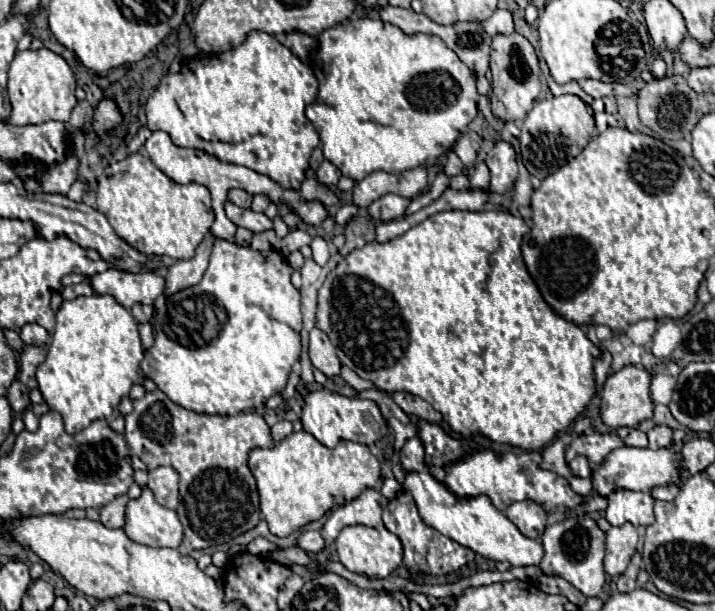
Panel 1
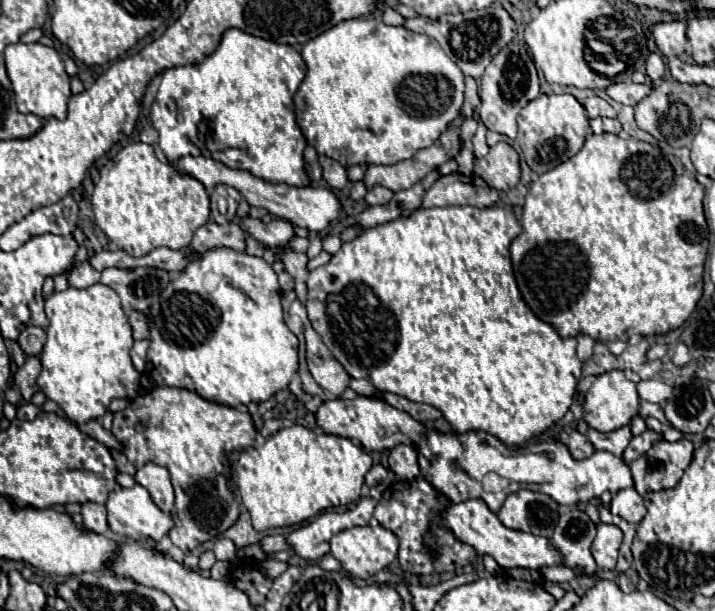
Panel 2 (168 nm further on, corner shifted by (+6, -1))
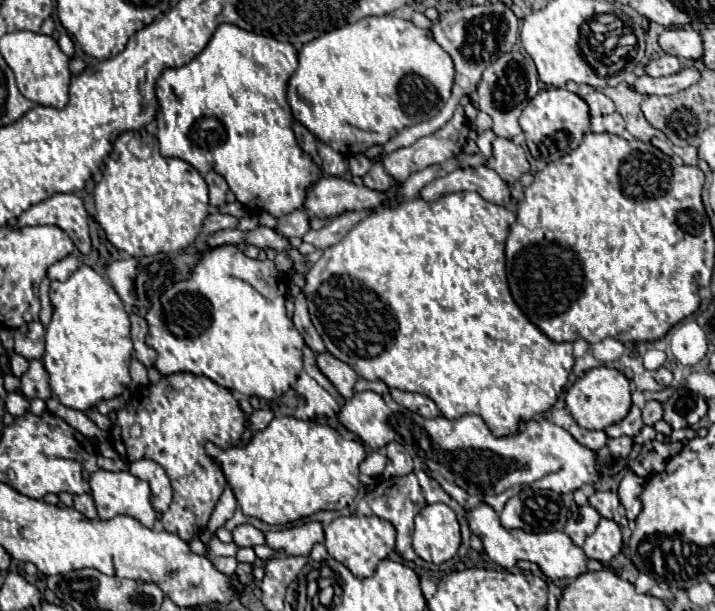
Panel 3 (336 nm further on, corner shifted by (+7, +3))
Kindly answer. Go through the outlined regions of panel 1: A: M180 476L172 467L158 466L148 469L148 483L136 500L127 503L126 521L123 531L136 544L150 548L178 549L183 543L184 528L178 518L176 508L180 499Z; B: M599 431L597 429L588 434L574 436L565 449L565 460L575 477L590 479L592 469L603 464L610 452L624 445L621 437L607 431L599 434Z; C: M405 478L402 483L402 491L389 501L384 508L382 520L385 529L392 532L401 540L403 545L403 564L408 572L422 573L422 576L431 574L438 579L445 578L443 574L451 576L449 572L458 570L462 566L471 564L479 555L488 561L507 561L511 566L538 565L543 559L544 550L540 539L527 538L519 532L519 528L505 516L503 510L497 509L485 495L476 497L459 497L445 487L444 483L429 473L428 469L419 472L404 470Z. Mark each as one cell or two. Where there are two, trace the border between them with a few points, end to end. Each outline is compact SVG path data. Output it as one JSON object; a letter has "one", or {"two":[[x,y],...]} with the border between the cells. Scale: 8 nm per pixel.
{"A":{"two":[[147,486],[158,503],[175,509]]},"B":{"two":[[568,463],[577,455],[582,455],[587,459],[592,468]]},"C":{"two":[[402,489],[410,493],[418,516],[424,523],[477,554]]}}

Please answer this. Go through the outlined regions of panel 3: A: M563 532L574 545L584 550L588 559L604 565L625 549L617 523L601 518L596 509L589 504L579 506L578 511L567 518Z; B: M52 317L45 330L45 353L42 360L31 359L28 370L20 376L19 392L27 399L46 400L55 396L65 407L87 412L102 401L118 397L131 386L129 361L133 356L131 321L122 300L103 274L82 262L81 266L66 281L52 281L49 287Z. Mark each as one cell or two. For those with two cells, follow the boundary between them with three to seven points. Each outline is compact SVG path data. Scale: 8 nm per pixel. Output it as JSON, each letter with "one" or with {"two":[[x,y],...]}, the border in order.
{"A":{"two":[[601,518],[595,529],[583,541],[582,547]]},"B":{"two":[[42,360],[41,363],[48,376],[49,389],[53,395]]}}

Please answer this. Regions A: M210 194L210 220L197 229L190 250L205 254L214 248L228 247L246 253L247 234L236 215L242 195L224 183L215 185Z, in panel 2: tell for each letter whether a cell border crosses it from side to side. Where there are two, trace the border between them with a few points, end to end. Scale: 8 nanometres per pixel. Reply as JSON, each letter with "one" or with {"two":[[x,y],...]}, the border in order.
{"A":{"two":[[210,220],[214,220],[219,224],[227,223],[230,220],[238,221]]}}

